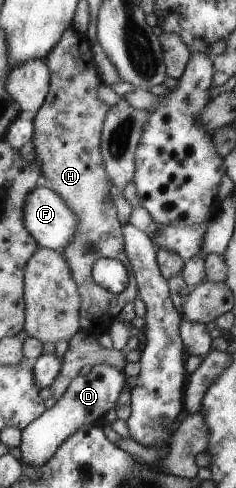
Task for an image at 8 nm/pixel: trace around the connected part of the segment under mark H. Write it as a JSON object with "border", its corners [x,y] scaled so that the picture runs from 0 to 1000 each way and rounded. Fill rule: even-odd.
{"border":[[[305,53],[280,55],[246,88],[195,109],[186,121],[208,141],[208,176],[136,246],[144,277],[140,332],[169,346],[191,375],[314,436],[322,465],[314,484],[254,510],[280,531],[297,564],[339,605],[331,629],[335,674],[419,689],[453,680],[479,654],[542,617],[585,605],[572,564],[525,514],[513,461],[492,424],[458,387],[458,363],[424,314],[424,275],[458,215],[424,211],[407,182],[428,172],[394,131],[381,72],[339,70]],[[466,527],[508,535],[538,559],[538,582],[508,598],[462,598],[398,580],[386,547],[424,529]]]}

